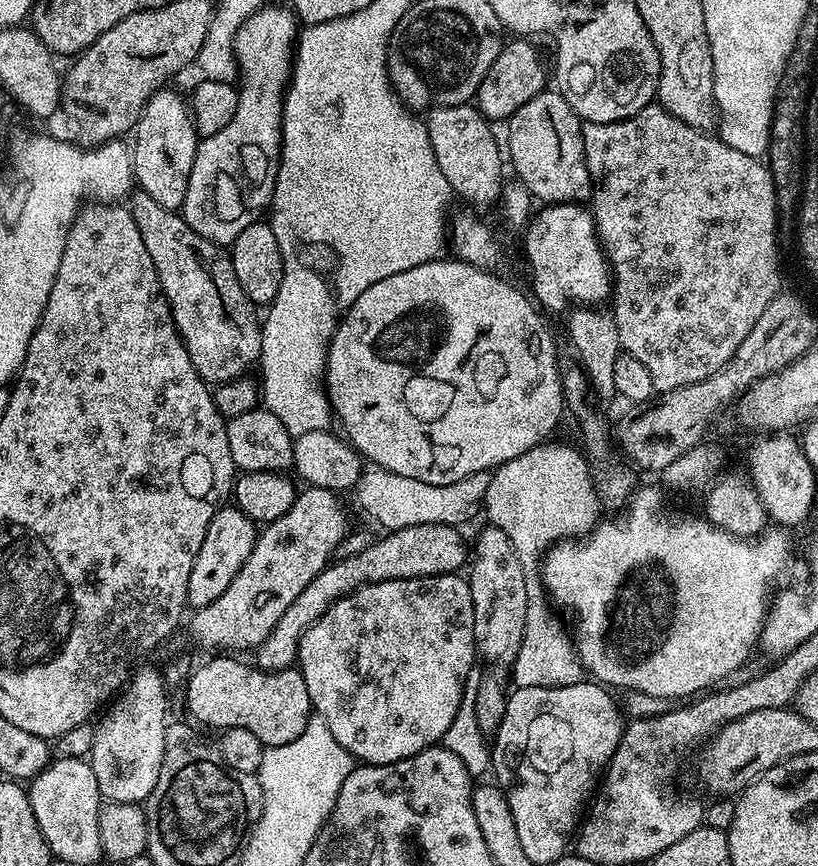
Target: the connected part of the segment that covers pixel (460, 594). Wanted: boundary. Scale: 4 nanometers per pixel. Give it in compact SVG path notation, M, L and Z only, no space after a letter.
M445 574L364 584L357 592L351 592L349 596L334 601L326 610L326 614L322 614L322 618L318 618L309 626L306 634L302 634L296 658L315 715L321 716L326 726L330 726L330 734L334 734L334 742L346 746L346 750L353 758L364 764L393 764L410 758L422 749L439 745L443 741L446 730L450 730L450 722L454 722L458 714L461 701L466 698L464 679L471 674L472 663L477 663L478 660L474 642L474 598L470 598L468 581L460 574Z

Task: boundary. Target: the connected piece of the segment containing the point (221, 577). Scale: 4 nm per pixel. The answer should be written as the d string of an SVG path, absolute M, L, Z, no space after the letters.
M222 506L214 514L214 518L210 518L206 538L190 570L188 602L193 609L204 608L210 602L214 602L214 598L222 598L226 586L230 586L238 570L242 570L242 562L250 558L250 550L254 550L257 535L257 525L253 524L250 518L246 518L246 514L242 514L235 506Z

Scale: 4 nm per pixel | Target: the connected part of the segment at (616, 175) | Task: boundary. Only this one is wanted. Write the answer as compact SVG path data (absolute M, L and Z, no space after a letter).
M659 103L647 104L638 114L618 122L587 122L582 127L582 142L586 154L586 166L592 179L592 199L590 211L596 219L596 234L600 237L600 246L608 257L608 267L612 273L614 293L610 298L610 311L618 326L618 338L623 351L628 352L646 370L650 370L650 382L657 393L678 390L678 386L690 386L710 378L714 370L722 370L726 362L742 346L742 338L750 334L754 322L762 315L762 310L781 291L780 285L780 252L776 249L776 191L772 173L763 159L742 154L734 146L726 146L715 135L702 132L698 128L686 126L674 114L660 107Z

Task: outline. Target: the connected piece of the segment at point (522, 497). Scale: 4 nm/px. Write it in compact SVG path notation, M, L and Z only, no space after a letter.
M545 442L532 447L526 454L512 458L492 472L491 482L486 490L483 509L489 525L498 528L506 534L514 552L518 555L518 562L522 565L526 577L526 626L523 630L522 646L519 647L515 662L510 669L516 688L526 686L542 686L543 688L557 688L558 686L579 683L584 671L579 660L576 659L576 650L572 645L569 631L552 617L553 607L549 602L547 591L543 584L542 563L543 556L554 543L563 539L577 539L589 535L600 520L599 489L594 474L590 472L588 458L577 448L566 444L552 444Z

